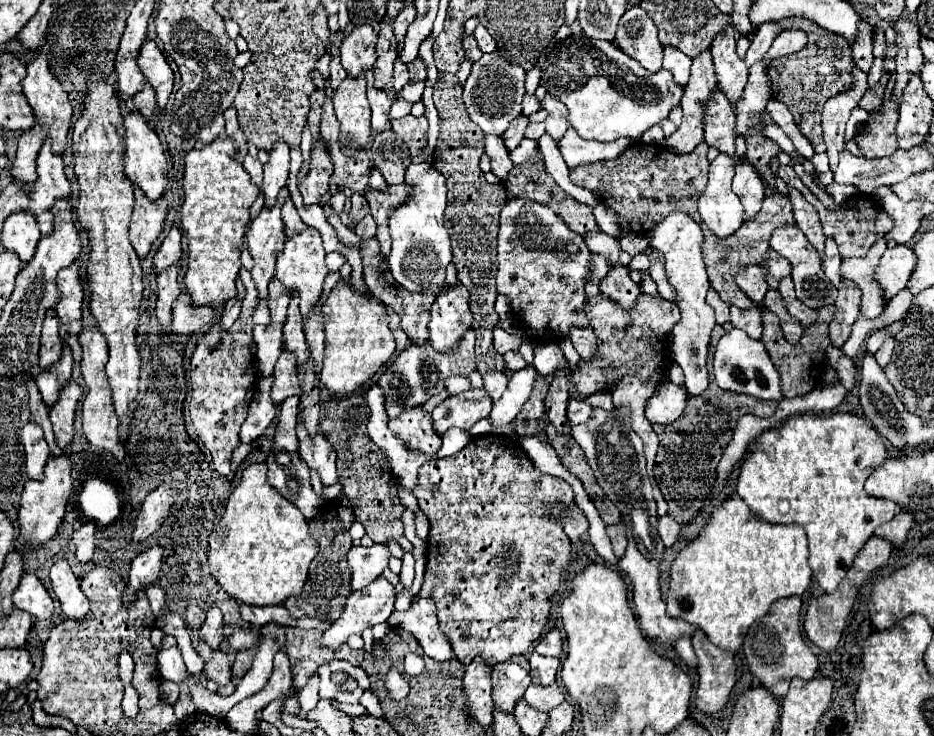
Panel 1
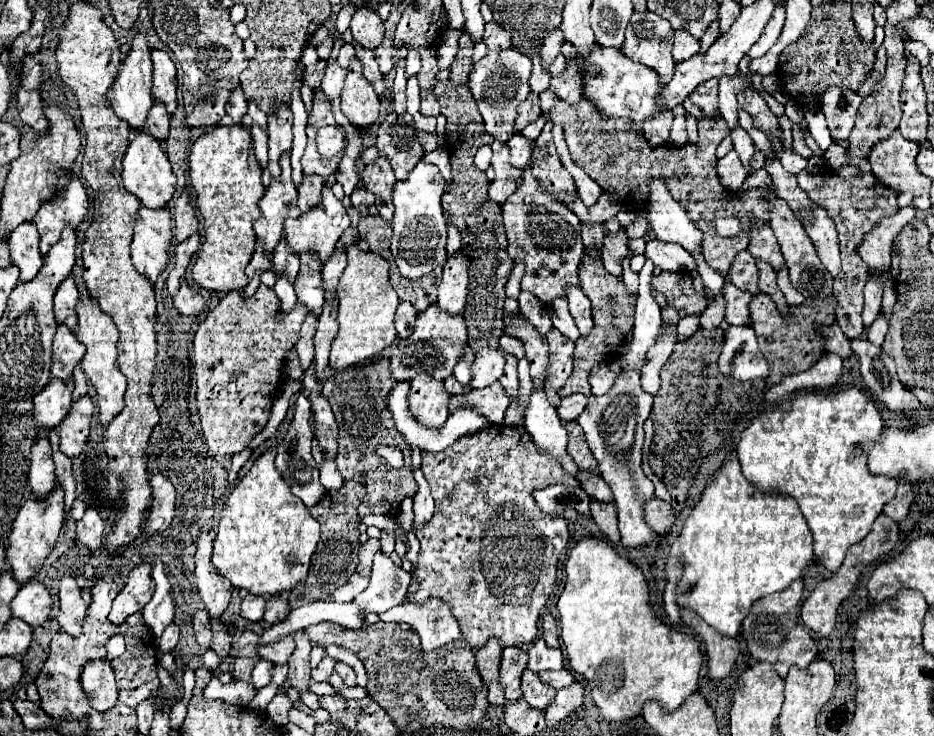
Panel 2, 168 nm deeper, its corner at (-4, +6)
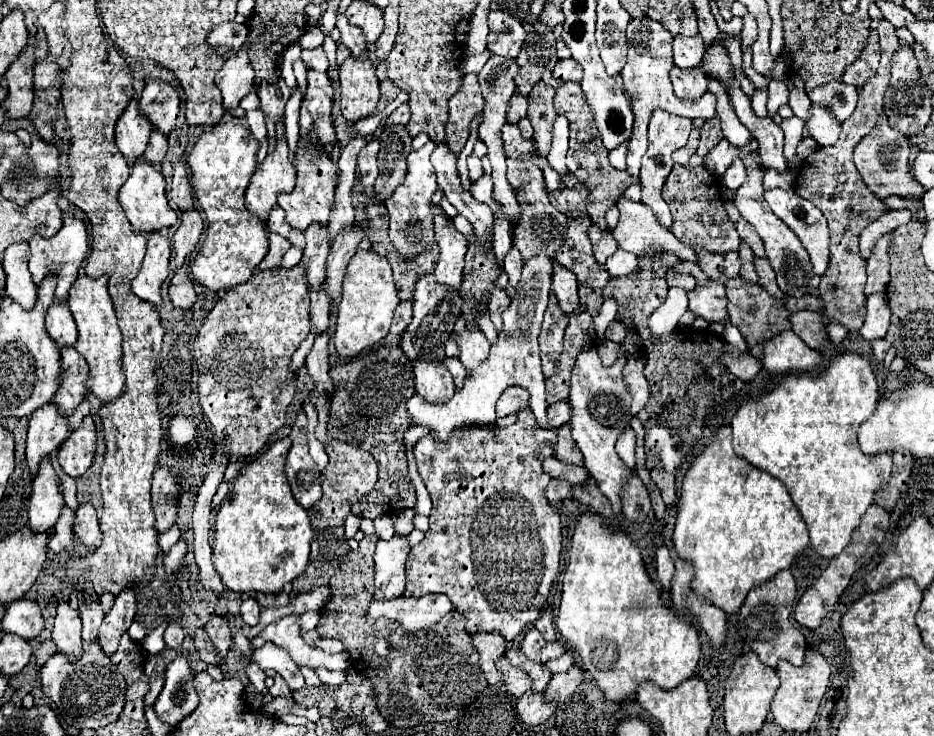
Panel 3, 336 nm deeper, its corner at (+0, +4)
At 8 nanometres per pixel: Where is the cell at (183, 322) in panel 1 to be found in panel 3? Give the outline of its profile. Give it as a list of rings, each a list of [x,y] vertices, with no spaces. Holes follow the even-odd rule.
[[[177,270],[171,284],[169,284],[169,298],[175,308],[187,310],[195,304],[195,290],[193,290],[193,280],[189,278],[187,270]]]

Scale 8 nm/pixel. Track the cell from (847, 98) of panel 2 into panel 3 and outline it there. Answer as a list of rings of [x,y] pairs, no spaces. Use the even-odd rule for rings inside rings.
[[[829,82],[825,86],[817,86],[817,90],[809,94],[809,98],[811,102],[825,106],[835,116],[835,120],[843,124],[855,110],[859,90],[843,82]]]

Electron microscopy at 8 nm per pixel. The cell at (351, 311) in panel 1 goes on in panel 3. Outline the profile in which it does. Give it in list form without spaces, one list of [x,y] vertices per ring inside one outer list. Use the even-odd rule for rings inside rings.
[[[359,250],[351,258],[343,280],[343,300],[337,312],[337,326],[333,334],[335,356],[353,358],[361,354],[365,348],[379,344],[389,334],[389,326],[397,304],[399,304],[399,296],[395,292],[391,266],[387,258],[377,256],[377,252],[373,250]]]

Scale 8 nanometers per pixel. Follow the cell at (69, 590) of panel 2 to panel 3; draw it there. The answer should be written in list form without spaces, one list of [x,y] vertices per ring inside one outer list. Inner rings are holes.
[[[59,602],[57,616],[53,624],[51,638],[57,648],[69,656],[69,660],[77,660],[83,654],[81,648],[81,618],[79,612],[73,610],[67,602]]]

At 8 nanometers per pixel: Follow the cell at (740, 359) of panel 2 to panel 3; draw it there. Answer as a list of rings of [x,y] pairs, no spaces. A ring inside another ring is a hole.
[[[729,320],[725,322],[723,338],[725,338],[725,342],[727,342],[733,350],[737,350],[739,354],[743,354],[743,352],[747,350],[747,344],[745,344],[745,340],[743,340],[743,336],[741,336],[739,328],[737,328],[733,322],[729,322]]]

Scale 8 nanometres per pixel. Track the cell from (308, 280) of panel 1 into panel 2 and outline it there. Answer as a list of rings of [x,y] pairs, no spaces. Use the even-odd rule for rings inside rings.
[[[323,186],[321,204],[317,204],[315,208],[303,212],[299,218],[285,222],[285,240],[287,240],[287,244],[291,246],[291,250],[293,250],[295,254],[315,250],[315,252],[319,252],[321,262],[327,262],[327,258],[329,258],[329,256],[333,254],[333,250],[335,250],[335,244],[337,244],[339,236],[347,230],[349,224],[351,224],[351,220],[349,220],[349,216],[347,216],[347,210],[345,210],[345,206],[343,206],[343,202],[333,196],[331,188]]]

